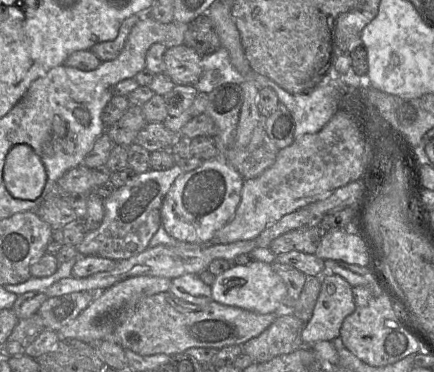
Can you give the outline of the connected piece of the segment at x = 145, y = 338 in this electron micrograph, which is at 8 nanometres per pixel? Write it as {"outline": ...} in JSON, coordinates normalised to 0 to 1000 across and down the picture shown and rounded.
{"outline":[[[385,782],[385,785],[362,788],[362,790],[341,796],[336,801],[329,801],[325,809],[320,809],[316,815],[316,820],[311,823],[306,841],[256,901],[256,911],[242,911],[242,914],[258,914],[265,922],[270,922],[272,927],[276,927],[281,935],[300,938],[302,944],[306,944],[320,954],[327,954],[327,957],[346,957],[346,954],[357,954],[357,952],[382,952],[389,957],[399,957],[410,949],[426,949],[426,944],[431,938],[449,935],[449,933],[495,935],[495,938],[505,941],[521,930],[558,927],[574,911],[594,903],[629,868],[629,863],[638,855],[641,847],[643,847],[643,839],[615,841],[615,844],[585,841],[585,839],[562,833],[562,831],[555,831],[548,825],[514,820],[493,806],[488,806],[486,812],[482,812],[477,817],[442,817],[442,815],[429,812],[419,804],[403,798],[396,788]]]}

